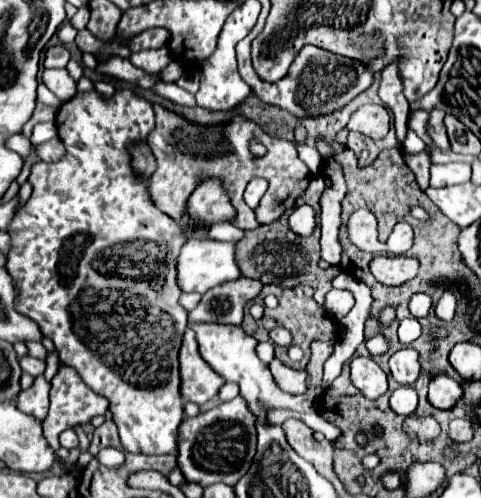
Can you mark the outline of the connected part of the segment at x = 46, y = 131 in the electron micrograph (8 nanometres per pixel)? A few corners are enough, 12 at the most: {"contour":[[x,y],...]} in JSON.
{"contour":[[37,123],[31,143],[45,143],[57,137],[55,123]]}

